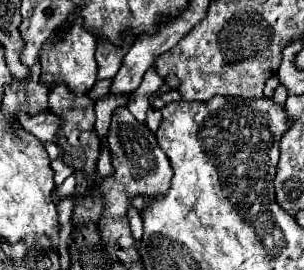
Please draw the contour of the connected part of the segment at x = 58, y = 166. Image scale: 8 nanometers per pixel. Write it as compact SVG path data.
M61 158L52 160L51 168L54 172L54 182L56 186L61 185L66 178L73 174L73 169L67 166Z

